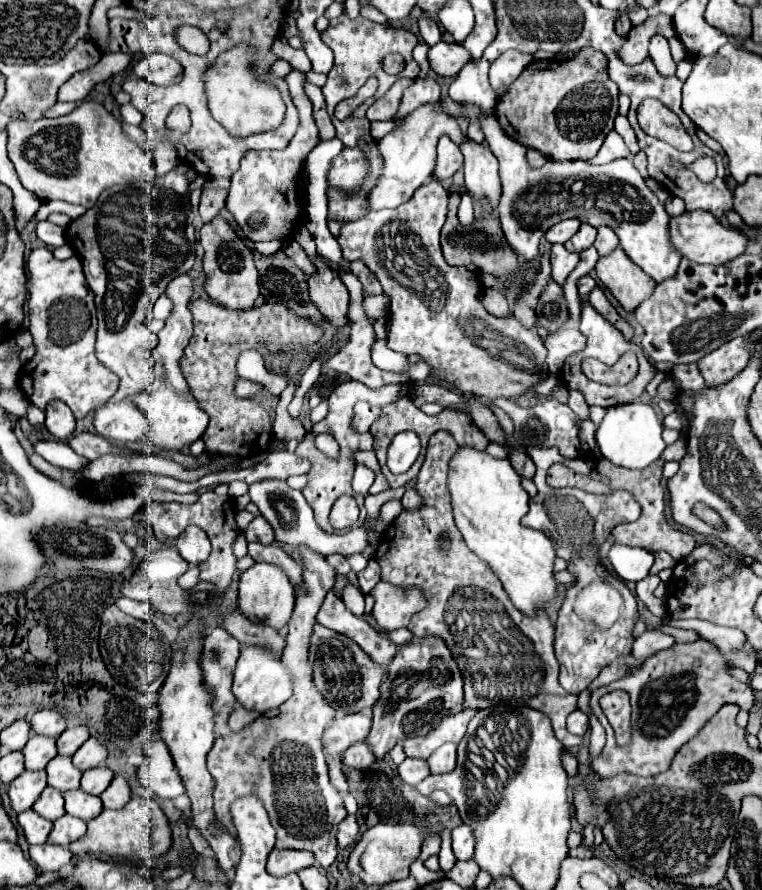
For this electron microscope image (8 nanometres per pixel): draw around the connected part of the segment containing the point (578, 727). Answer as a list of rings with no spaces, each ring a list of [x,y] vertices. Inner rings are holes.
[[[575,710],[569,718],[567,718],[567,730],[571,734],[577,734],[577,736],[583,736],[589,728],[589,716],[581,710]]]

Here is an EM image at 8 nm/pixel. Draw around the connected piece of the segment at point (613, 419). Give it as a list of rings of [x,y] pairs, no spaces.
[[[631,402],[631,404],[619,404],[609,408],[595,436],[601,448],[601,454],[609,458],[613,464],[641,470],[641,468],[647,468],[651,462],[655,462],[665,450],[667,444],[663,442],[661,432],[663,432],[663,426],[657,410],[645,402]]]

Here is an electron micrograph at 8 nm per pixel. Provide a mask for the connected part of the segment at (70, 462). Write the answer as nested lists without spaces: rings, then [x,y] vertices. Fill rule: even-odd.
[[[39,442],[35,446],[35,452],[41,454],[45,460],[51,460],[51,464],[67,470],[81,470],[89,462],[75,454],[67,442]]]

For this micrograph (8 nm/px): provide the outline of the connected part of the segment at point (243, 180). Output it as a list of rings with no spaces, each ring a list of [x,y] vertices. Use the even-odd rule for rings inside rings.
[[[291,70],[285,76],[285,82],[289,86],[293,104],[301,118],[297,134],[291,138],[285,150],[248,151],[241,160],[241,168],[231,178],[231,188],[227,196],[227,210],[233,214],[241,232],[251,242],[283,240],[287,234],[293,232],[289,228],[295,228],[295,226],[289,226],[289,224],[295,224],[293,220],[295,218],[301,220],[301,216],[305,214],[307,194],[305,194],[305,182],[303,182],[303,164],[307,160],[307,154],[321,142],[317,134],[319,132],[317,124],[313,120],[311,100],[307,100],[303,92],[305,76],[297,70]],[[299,176],[301,176],[301,184],[299,184]],[[299,196],[301,196],[301,204],[299,204]]]

